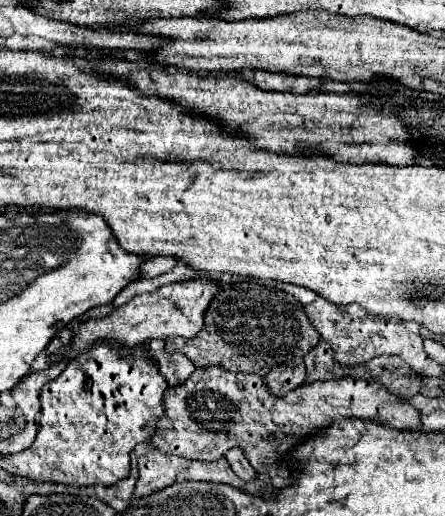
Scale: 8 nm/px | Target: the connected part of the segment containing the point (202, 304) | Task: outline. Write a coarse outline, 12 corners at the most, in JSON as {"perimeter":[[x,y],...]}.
{"perimeter":[[189,279],[79,325],[69,349],[193,337],[217,295]]}

